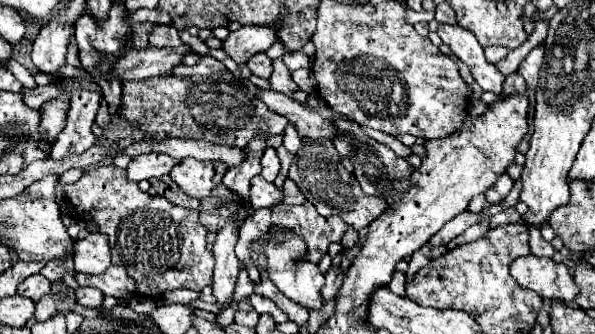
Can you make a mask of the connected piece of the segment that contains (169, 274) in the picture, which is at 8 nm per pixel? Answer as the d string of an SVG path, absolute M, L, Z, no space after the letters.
M101 164L95 168L87 168L83 176L65 188L67 200L77 208L79 218L91 220L99 226L101 234L107 234L111 244L111 260L113 264L123 266L133 280L137 280L137 294L147 298L159 298L167 290L189 288L203 290L211 284L213 274L213 252L207 250L207 230L199 222L199 212L183 206L175 206L163 196L151 196L149 192L141 192L137 184L125 184L125 170L115 168L113 164Z

